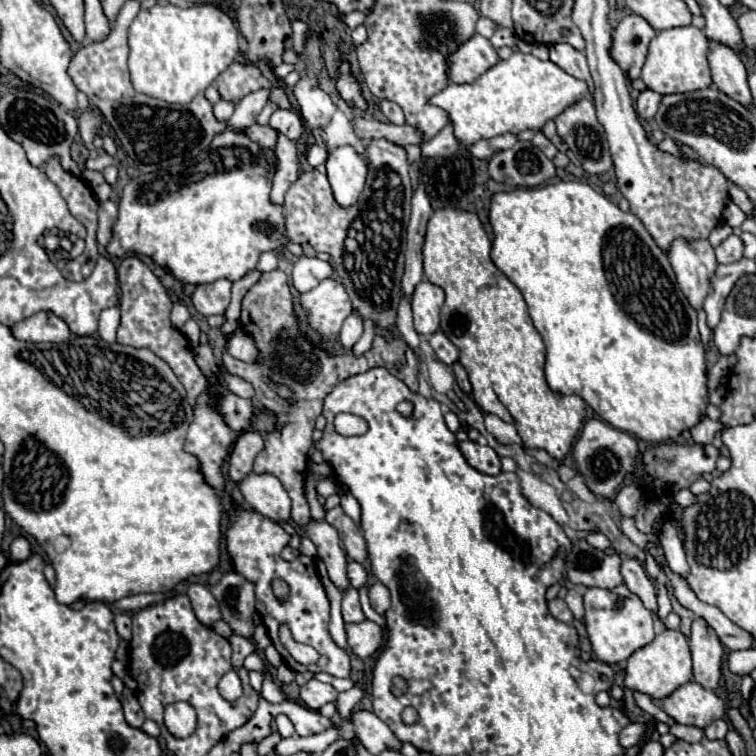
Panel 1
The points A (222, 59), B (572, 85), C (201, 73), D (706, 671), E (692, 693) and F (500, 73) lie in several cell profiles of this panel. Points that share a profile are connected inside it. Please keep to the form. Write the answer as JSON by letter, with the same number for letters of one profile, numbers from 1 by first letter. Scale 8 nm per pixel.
{"A":1,"B":2,"C":1,"D":3,"E":4,"F":2}

